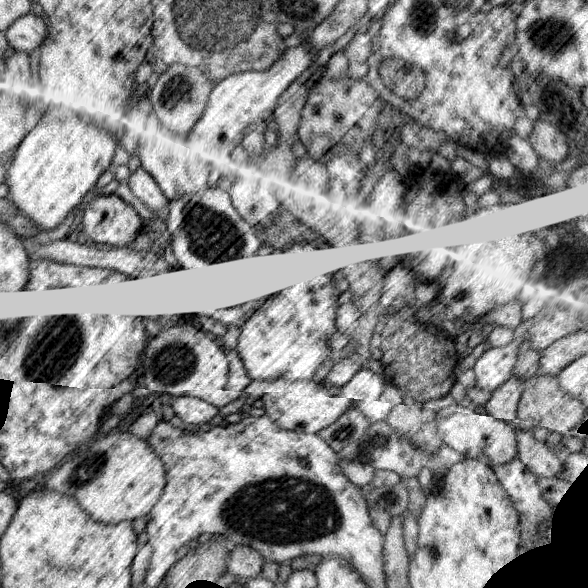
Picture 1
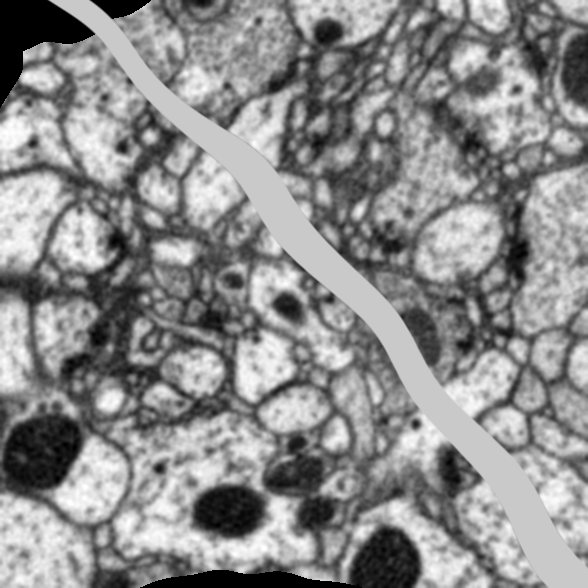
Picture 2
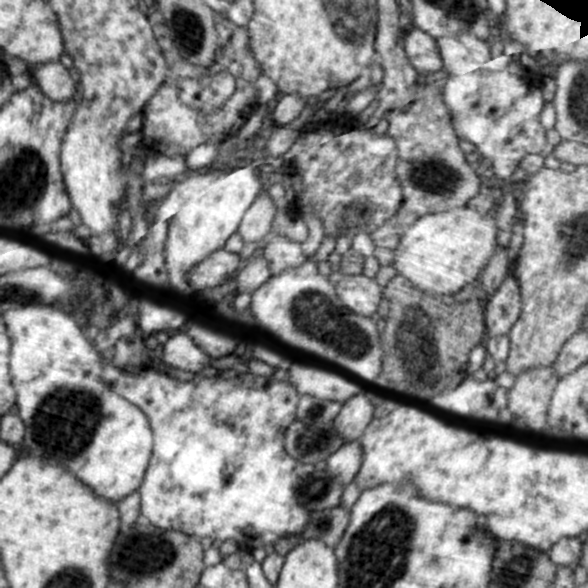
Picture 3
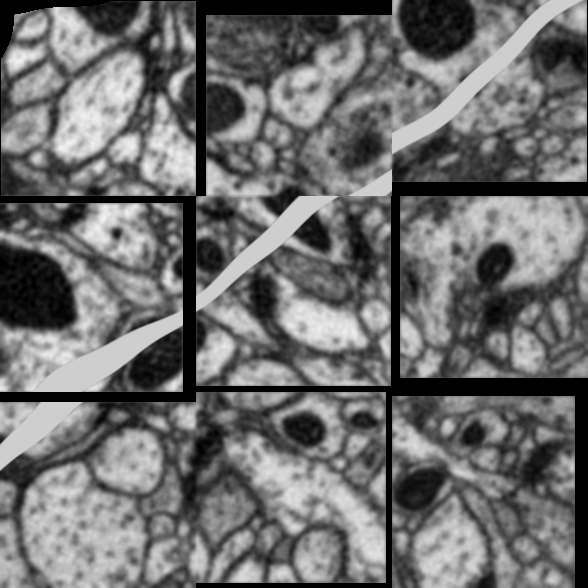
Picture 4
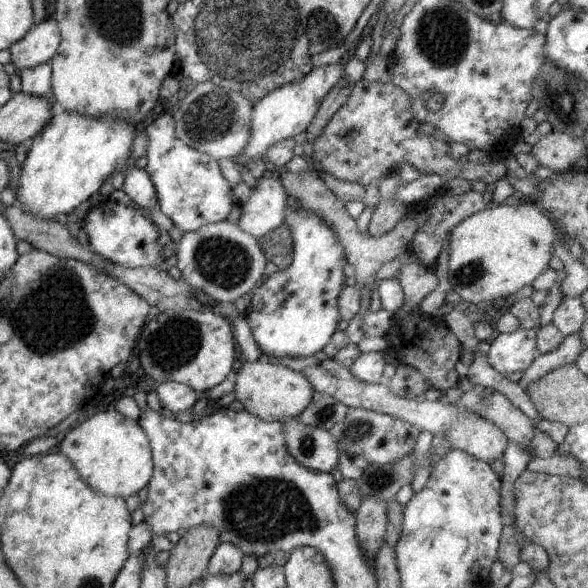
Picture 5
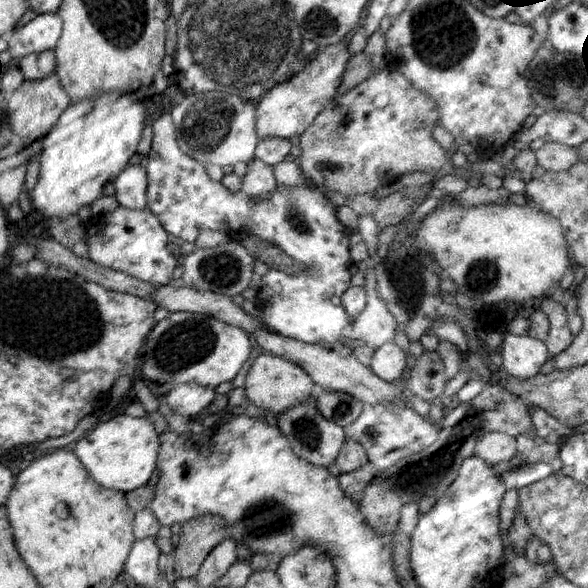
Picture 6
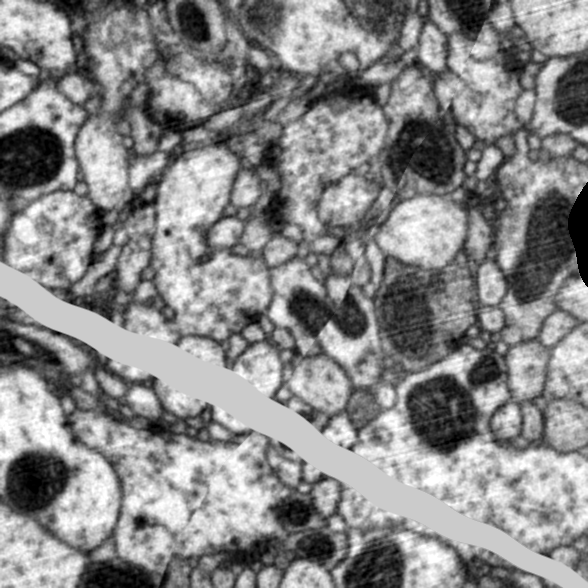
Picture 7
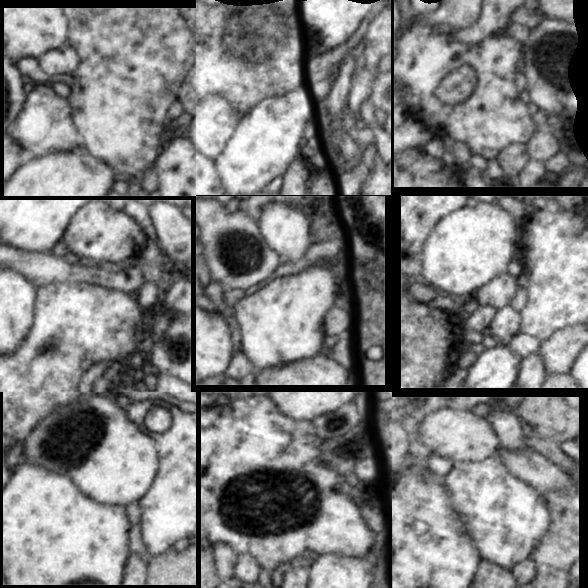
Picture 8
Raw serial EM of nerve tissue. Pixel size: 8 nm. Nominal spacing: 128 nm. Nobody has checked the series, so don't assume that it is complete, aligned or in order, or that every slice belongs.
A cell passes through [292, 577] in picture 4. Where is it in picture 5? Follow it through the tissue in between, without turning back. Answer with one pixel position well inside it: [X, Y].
[269, 584]

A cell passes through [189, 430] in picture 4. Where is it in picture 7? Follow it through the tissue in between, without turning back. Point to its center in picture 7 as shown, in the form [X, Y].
[142, 401]

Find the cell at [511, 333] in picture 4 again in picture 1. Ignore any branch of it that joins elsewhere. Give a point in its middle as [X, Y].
[495, 366]

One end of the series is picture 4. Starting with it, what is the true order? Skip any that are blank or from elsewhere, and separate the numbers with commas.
4, 6, 5, 1, 8, 2, 3, 7

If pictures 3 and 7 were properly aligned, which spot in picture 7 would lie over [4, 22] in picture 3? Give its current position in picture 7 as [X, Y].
[12, 22]

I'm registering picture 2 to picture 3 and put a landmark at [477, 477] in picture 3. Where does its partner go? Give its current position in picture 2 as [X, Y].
[460, 519]

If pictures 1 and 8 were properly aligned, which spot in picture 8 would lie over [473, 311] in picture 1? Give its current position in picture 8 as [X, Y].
[472, 293]

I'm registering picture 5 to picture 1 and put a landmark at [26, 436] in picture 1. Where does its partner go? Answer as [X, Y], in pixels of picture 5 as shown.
[10, 404]

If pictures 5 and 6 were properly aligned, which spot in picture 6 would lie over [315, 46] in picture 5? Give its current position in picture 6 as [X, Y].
[309, 50]

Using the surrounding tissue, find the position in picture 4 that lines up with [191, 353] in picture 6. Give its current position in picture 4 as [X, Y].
[168, 367]

